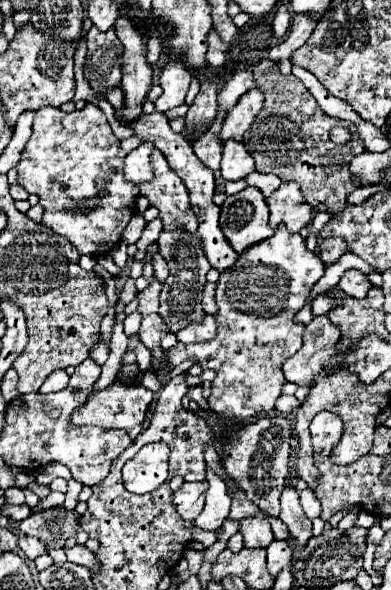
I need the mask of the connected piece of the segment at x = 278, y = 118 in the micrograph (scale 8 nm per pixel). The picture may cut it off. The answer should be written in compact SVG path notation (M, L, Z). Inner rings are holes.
M262 60L256 66L256 88L264 94L264 108L244 134L242 144L256 160L256 170L262 174L276 174L280 180L294 180L300 184L304 200L310 206L326 204L330 214L342 212L346 206L346 196L356 190L356 180L350 176L348 164L354 156L362 154L364 142L360 140L356 126L344 120L326 116L316 104L308 88L292 74L284 76L278 72L272 60ZM332 126L348 126L352 130L352 140L348 144L334 144L330 140Z

